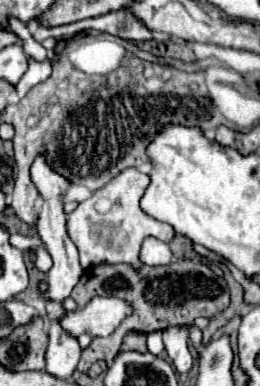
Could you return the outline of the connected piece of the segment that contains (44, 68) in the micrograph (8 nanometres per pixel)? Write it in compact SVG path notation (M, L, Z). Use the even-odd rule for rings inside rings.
M30 59L28 71L26 71L26 73L24 73L24 77L20 79L20 83L16 85L18 95L20 95L20 97L24 97L28 89L32 89L32 87L34 87L34 85L38 85L40 81L48 79L48 77L50 77L50 73L52 73L52 65L50 65L50 61L48 61L48 59L46 59L46 61L42 61L42 63L38 63L38 61Z

